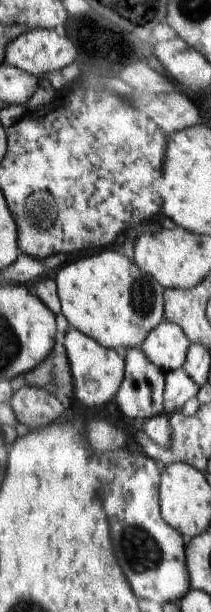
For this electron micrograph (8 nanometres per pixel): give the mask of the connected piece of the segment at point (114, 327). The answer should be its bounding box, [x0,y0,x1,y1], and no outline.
[54,250,166,348]

